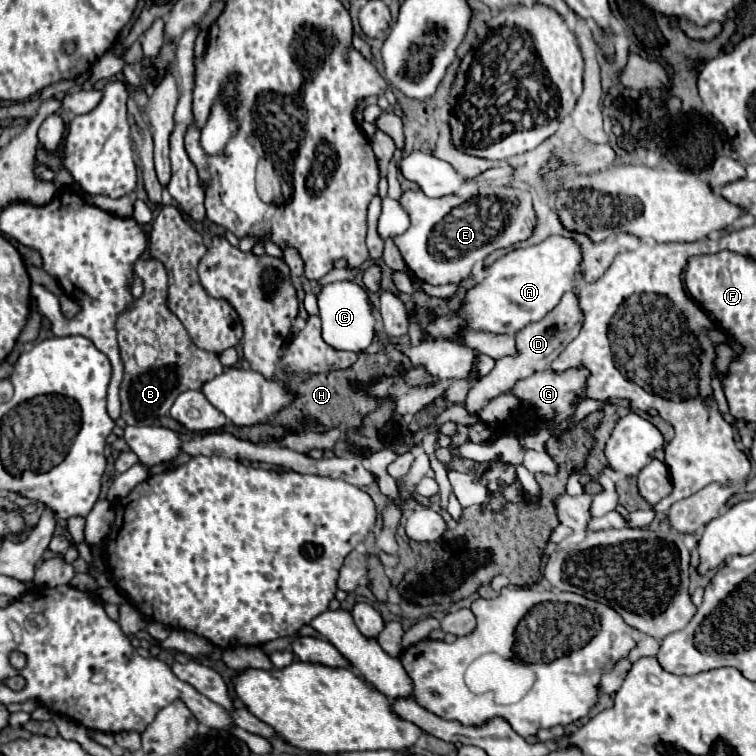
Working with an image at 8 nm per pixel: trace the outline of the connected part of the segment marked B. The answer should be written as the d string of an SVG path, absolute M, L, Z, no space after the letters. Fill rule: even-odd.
M136 260L134 272L144 280L144 294L132 302L132 306L122 312L116 320L118 344L124 362L124 380L120 384L120 402L122 402L122 418L130 426L150 426L158 416L166 416L172 408L174 400L186 390L200 390L206 380L224 372L216 354L200 350L190 340L186 328L170 312L166 304L168 292L168 276L162 262ZM138 344L150 344L158 350L158 360L150 368L140 368L134 360L134 350Z

